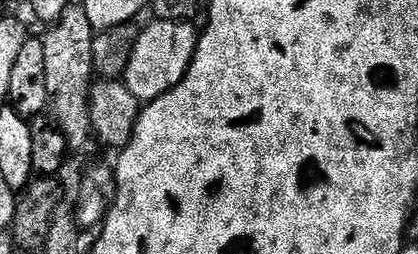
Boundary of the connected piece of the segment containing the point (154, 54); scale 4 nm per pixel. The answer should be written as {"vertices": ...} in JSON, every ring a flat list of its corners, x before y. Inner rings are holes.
{"vertices":[[179,20,151,21,152,25,141,31,138,43,134,45,134,54,130,54,130,66,126,66,122,77,122,83,128,87,130,94,141,102,162,98,188,73,190,62,196,53,198,39,197,25,192,22]]}

